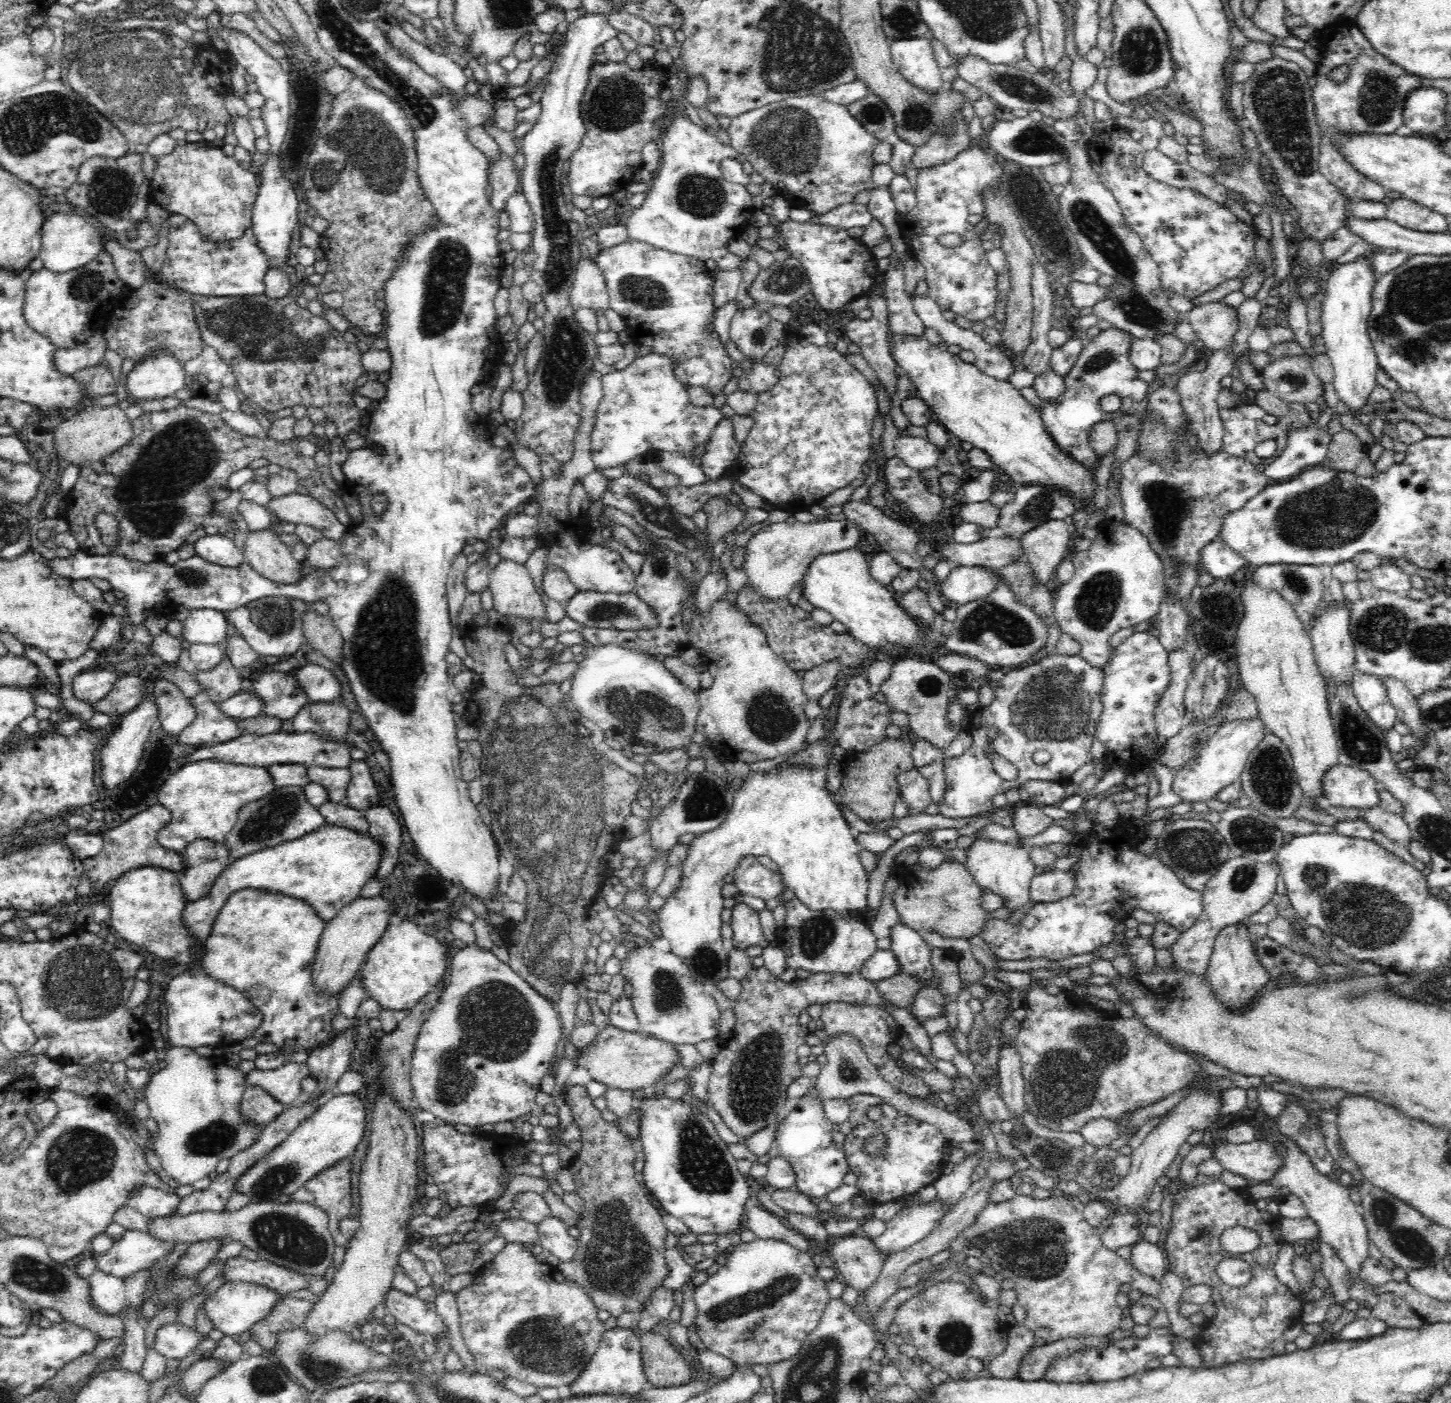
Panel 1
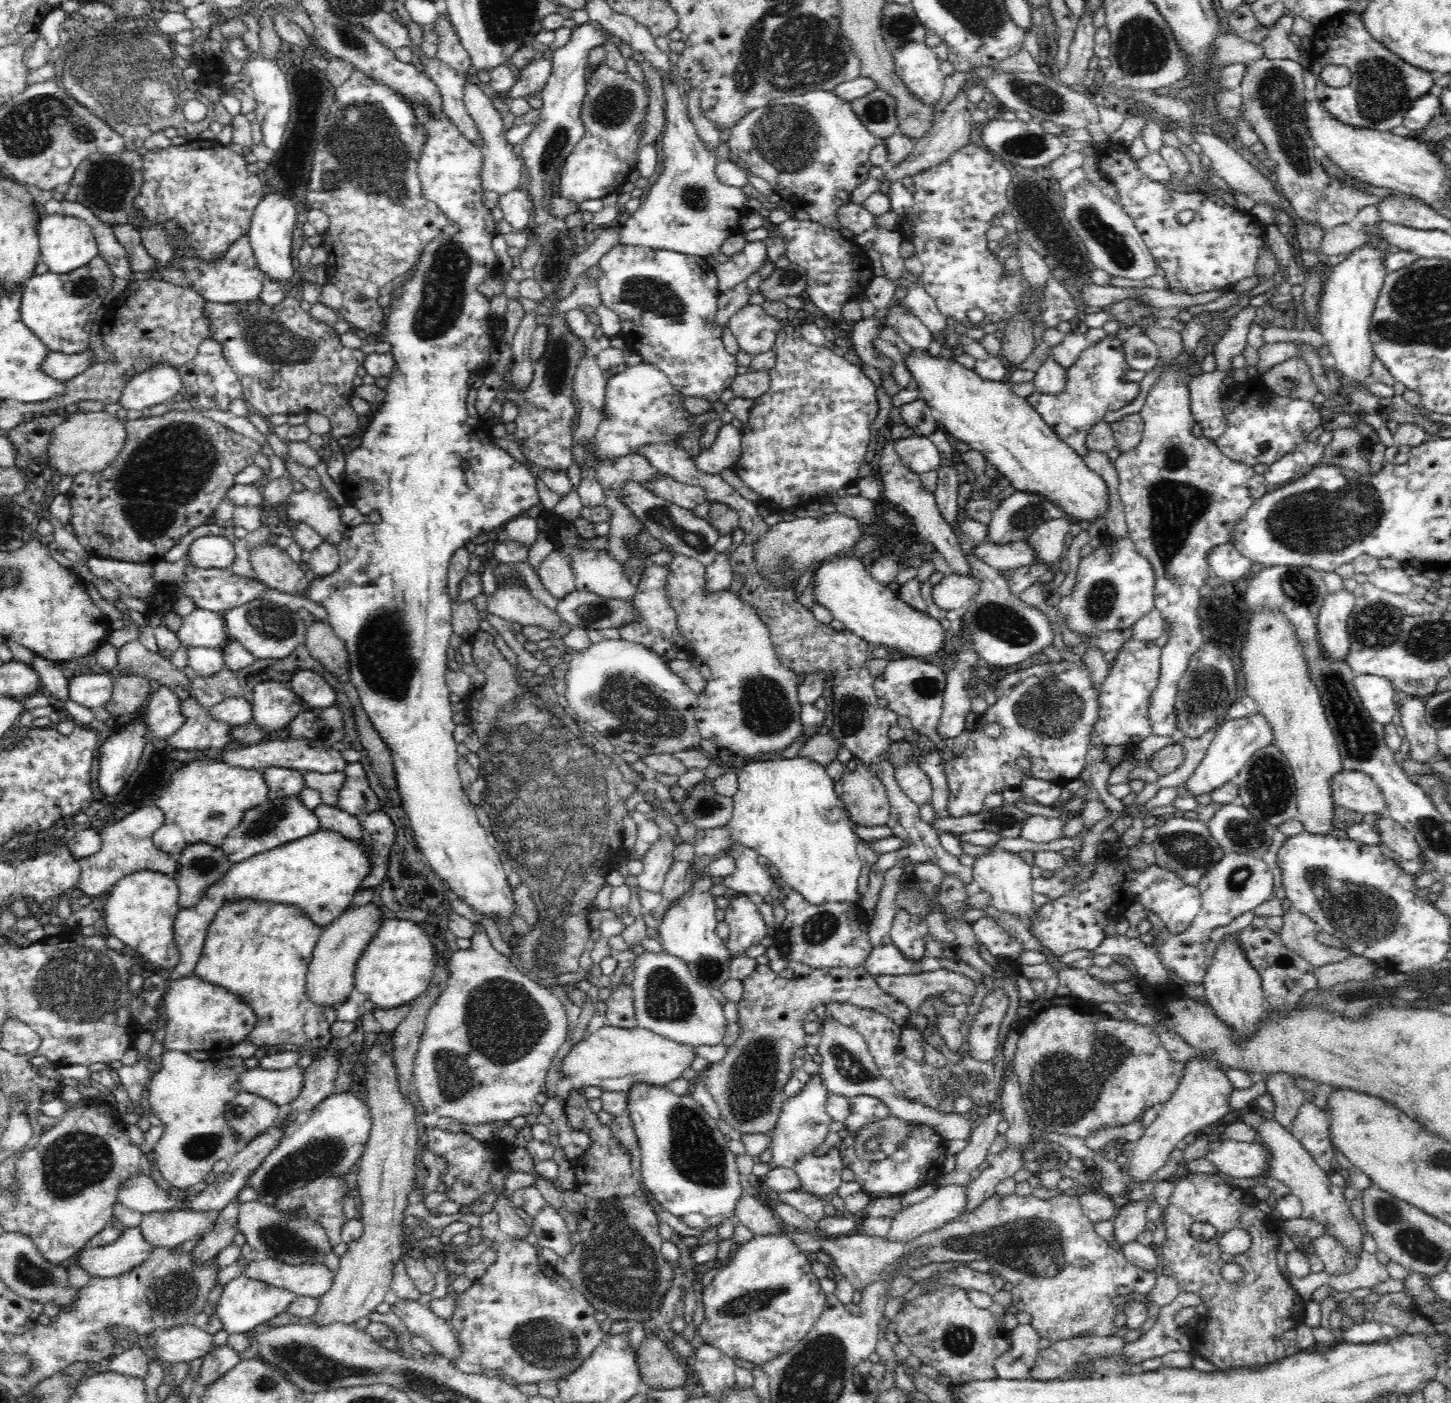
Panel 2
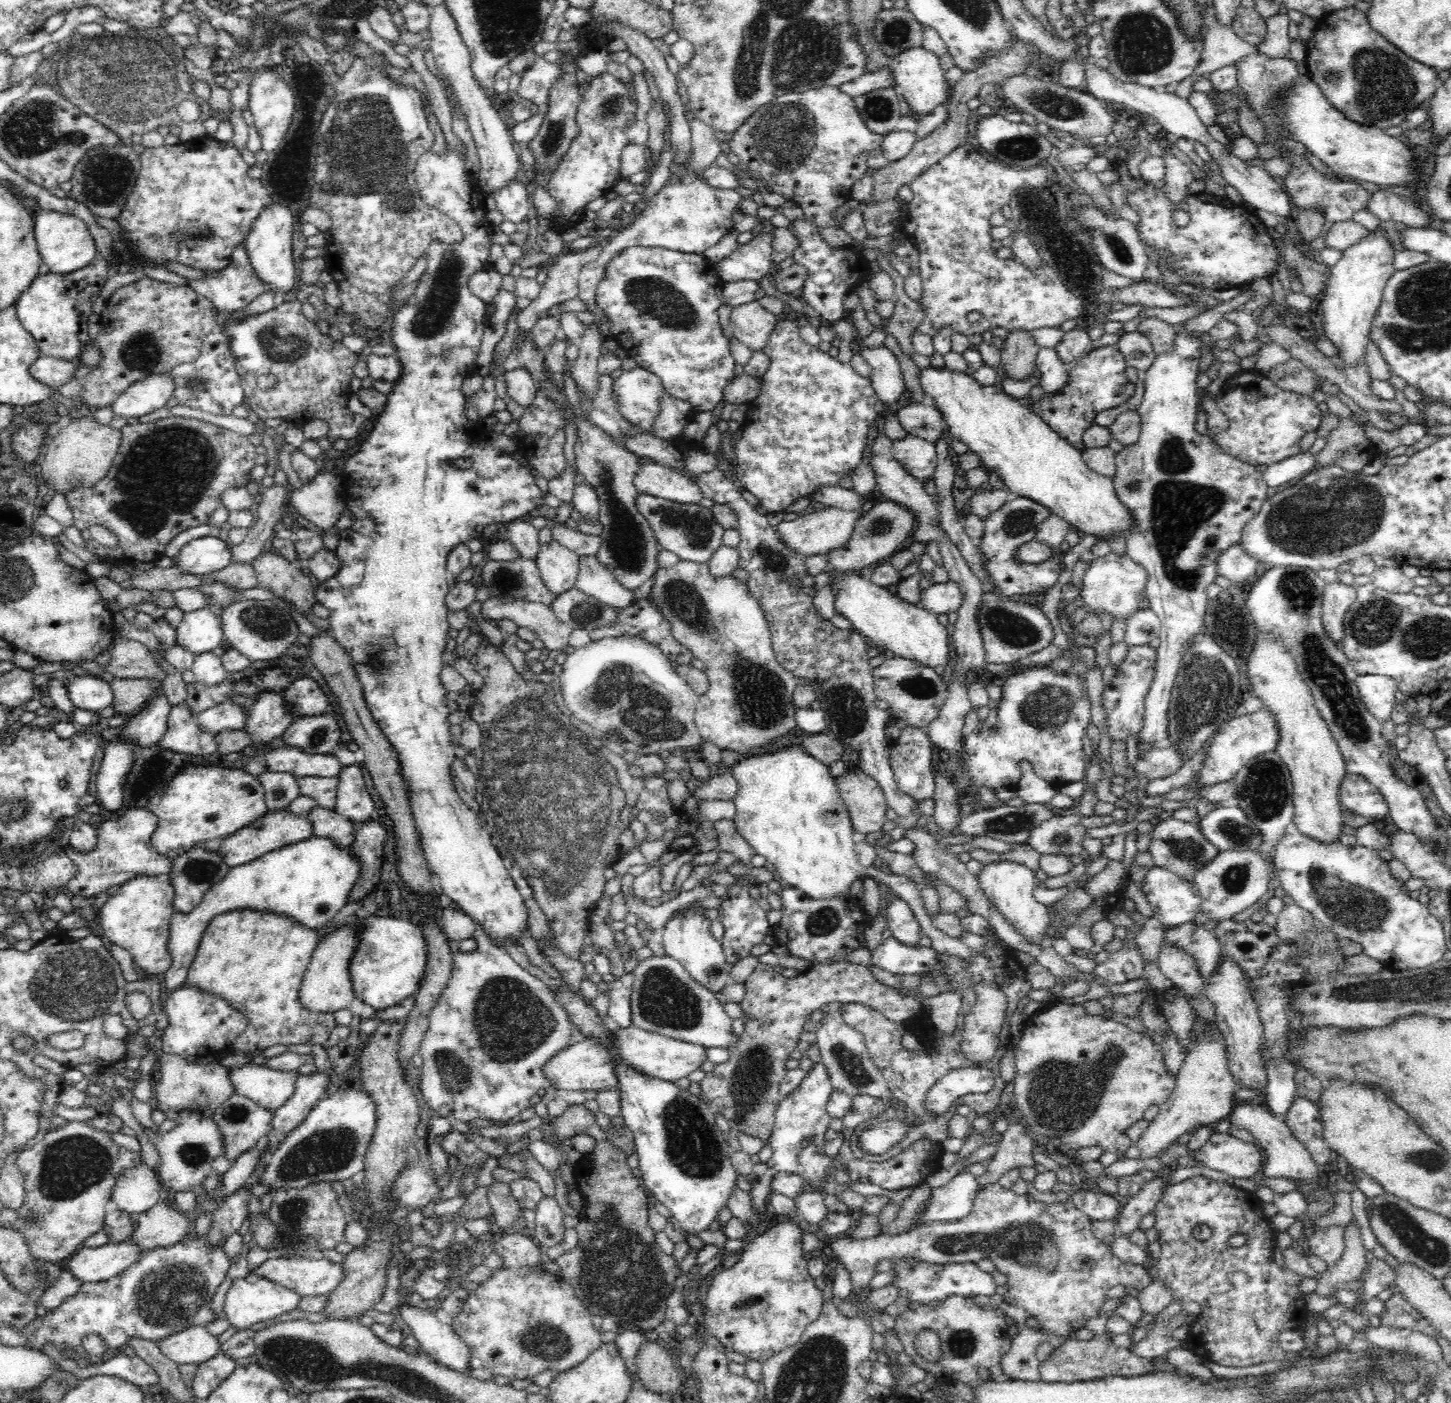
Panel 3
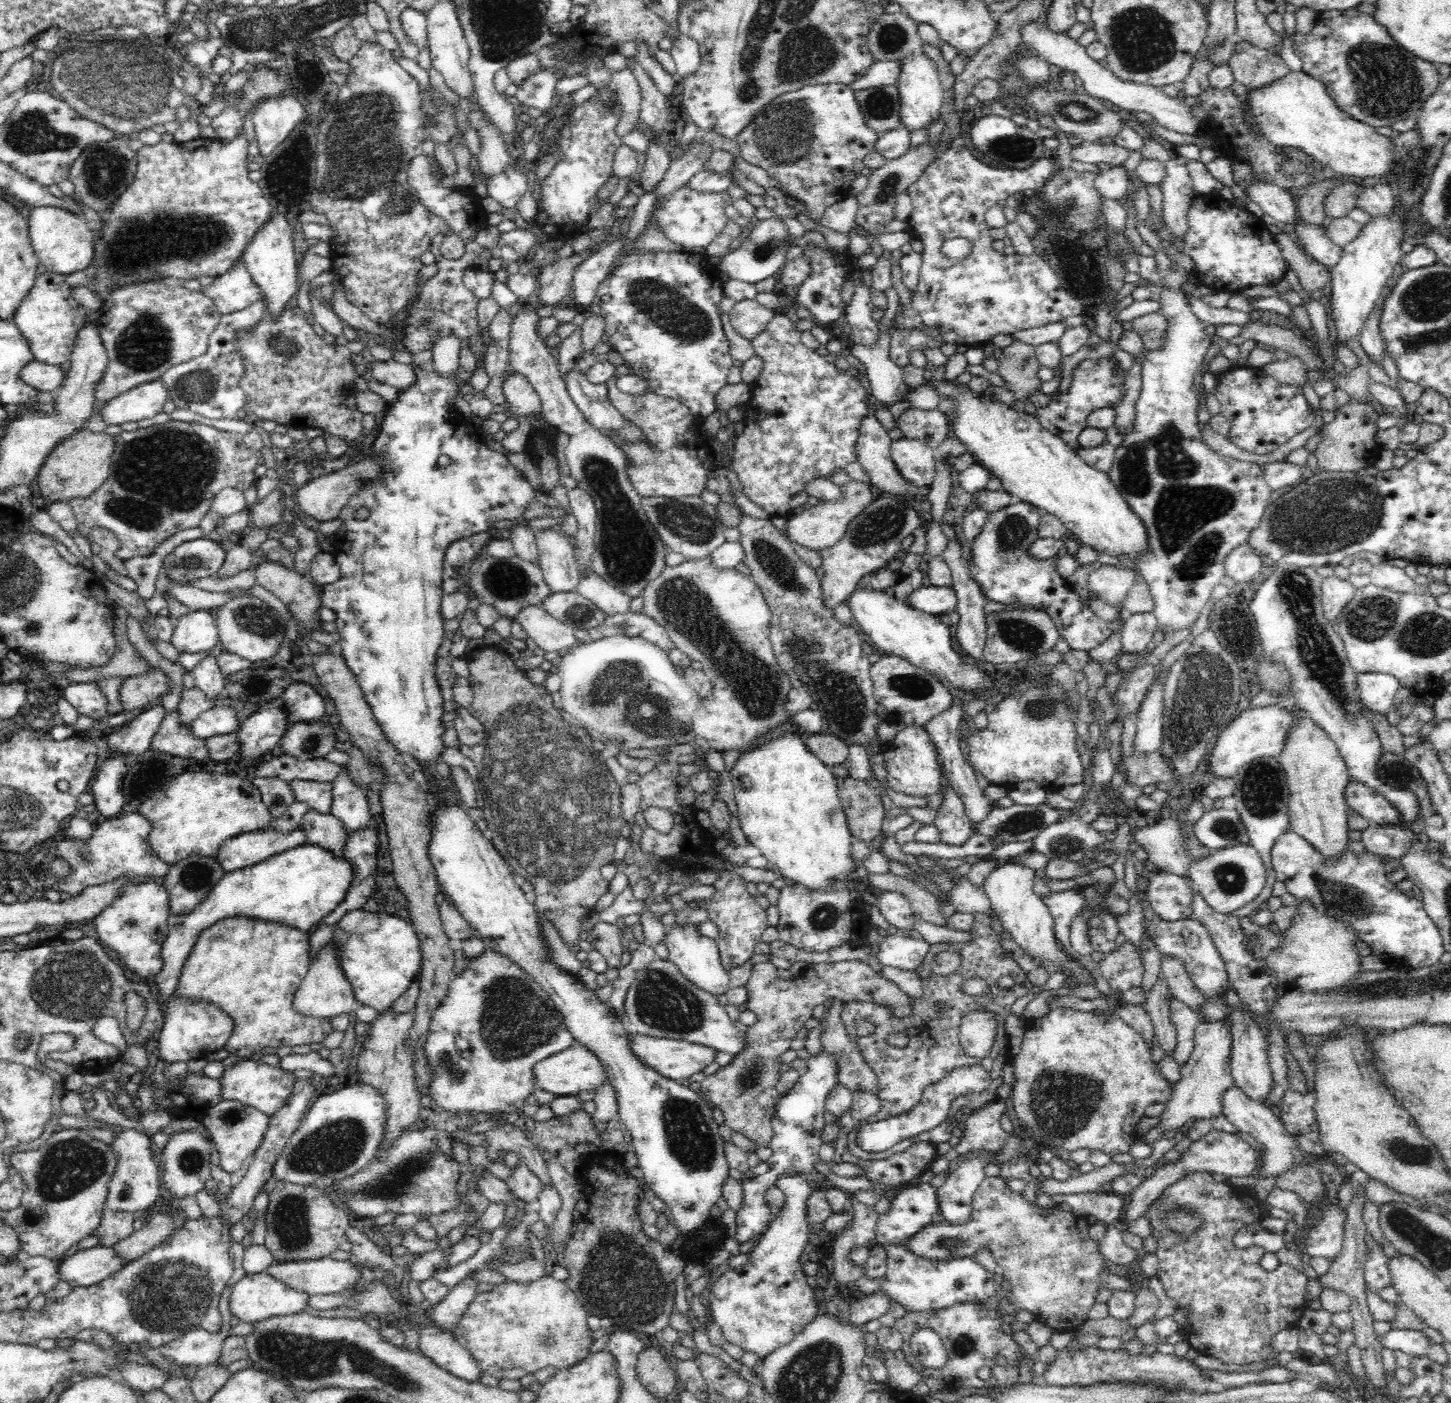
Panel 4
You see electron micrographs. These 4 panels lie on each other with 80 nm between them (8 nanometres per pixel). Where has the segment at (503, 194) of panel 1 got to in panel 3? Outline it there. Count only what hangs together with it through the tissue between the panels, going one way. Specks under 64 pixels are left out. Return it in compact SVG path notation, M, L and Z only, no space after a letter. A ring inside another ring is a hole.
M444 5L431 8L431 20L429 32L432 40L429 44L433 53L435 64L438 70L442 71L461 105L461 110L467 116L467 123L471 130L473 140L478 148L478 160L480 160L480 170L475 173L478 187L483 194L492 193L492 190L508 186L512 180L523 177L526 170L522 166L518 145L511 139L509 128L504 120L498 115L498 110L492 107L490 99L484 94L482 87L474 78L471 69L471 54L468 47L461 39L460 31L454 21L454 17Z

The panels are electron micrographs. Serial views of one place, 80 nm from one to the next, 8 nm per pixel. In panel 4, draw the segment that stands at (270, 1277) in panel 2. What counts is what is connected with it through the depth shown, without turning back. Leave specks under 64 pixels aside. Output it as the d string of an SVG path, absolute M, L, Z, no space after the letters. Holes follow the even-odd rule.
M328 1256L318 1261L276 1261L268 1266L268 1274L311 1297L336 1294L350 1288L359 1281L362 1271L349 1260L340 1261Z

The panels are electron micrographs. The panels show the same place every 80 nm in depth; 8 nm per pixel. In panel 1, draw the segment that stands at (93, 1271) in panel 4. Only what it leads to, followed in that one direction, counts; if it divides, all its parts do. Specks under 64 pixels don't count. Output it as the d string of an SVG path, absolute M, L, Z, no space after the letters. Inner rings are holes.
M125 1230L106 1254L91 1256L97 1260L96 1270L99 1272L113 1277L128 1278L128 1275L144 1270L150 1263L156 1262L162 1254L166 1258L174 1248L176 1244L164 1245L163 1242L149 1236L148 1232Z

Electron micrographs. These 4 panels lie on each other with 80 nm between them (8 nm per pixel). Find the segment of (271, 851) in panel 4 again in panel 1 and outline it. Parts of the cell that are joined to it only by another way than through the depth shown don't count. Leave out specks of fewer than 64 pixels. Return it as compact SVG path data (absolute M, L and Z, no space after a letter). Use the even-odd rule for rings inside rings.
M283 786L272 789L270 794L260 798L259 801L244 805L239 810L234 828L226 836L223 844L229 851L231 861L238 861L240 858L247 857L248 854L254 854L260 850L284 844L284 842L297 840L306 834L312 834L325 826L325 823L326 819L318 811L318 807L312 806L306 799L303 786Z

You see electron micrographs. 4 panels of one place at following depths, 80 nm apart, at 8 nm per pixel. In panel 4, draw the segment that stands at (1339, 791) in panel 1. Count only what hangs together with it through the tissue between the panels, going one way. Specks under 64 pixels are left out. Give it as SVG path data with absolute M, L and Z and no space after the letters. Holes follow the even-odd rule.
M1362 782L1347 784L1347 806L1376 825L1400 825L1399 811L1379 791Z

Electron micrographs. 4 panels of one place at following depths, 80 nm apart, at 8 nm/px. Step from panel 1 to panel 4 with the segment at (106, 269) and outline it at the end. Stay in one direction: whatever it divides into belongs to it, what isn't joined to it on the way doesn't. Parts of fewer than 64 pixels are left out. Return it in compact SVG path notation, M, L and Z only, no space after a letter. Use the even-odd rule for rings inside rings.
M90 265L74 274L58 274L44 272L36 277L34 286L20 302L13 319L24 340L28 341L34 361L44 362L48 366L64 365L72 355L77 331L84 326L84 318L88 314L80 302L77 302L70 293L74 286L86 286L96 276L96 265Z

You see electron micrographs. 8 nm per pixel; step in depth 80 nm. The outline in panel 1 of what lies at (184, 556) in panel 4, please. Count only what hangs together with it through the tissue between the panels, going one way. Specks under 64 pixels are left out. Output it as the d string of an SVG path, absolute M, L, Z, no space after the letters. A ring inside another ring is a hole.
M222 532L214 535L205 534L194 542L196 556L208 564L234 568L245 563L242 551L236 543L224 536Z

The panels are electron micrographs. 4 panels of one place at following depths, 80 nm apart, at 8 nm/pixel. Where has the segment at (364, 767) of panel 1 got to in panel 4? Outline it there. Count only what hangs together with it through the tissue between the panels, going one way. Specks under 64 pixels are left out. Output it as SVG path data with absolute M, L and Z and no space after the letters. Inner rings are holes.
M342 769L336 780L333 780L332 786L332 815L342 820L349 836L358 830L366 829L372 815L364 789L352 781L346 769Z

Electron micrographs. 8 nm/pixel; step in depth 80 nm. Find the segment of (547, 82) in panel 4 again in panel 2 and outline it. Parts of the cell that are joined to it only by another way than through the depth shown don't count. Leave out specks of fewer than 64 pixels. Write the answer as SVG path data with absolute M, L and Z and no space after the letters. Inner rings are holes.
M542 56L540 59L527 64L520 70L520 78L507 92L508 101L514 98L540 96L541 90L547 85L548 77L552 74L552 65L552 59L546 59Z

